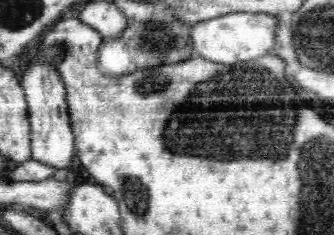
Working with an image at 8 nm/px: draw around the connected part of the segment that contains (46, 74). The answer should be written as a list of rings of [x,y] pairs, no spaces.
[[[43,58],[28,63],[22,74],[22,88],[26,95],[30,122],[31,159],[56,167],[58,170],[70,170],[75,155],[74,132],[66,103],[65,87],[58,71],[54,70]]]

